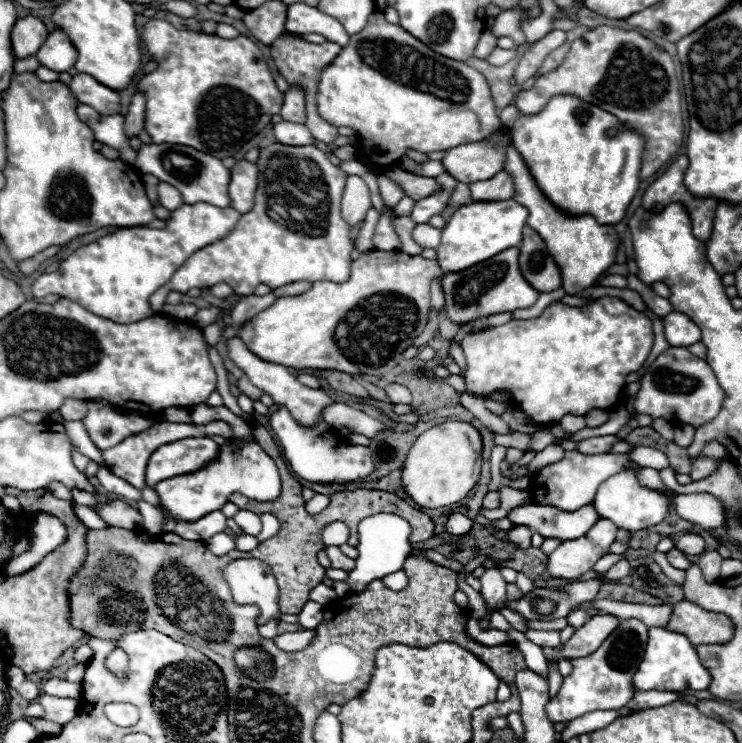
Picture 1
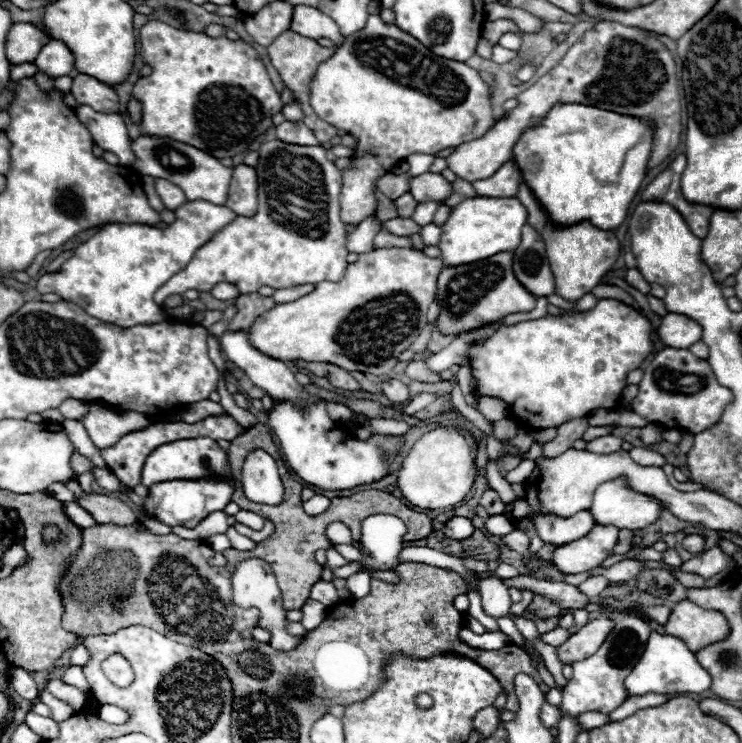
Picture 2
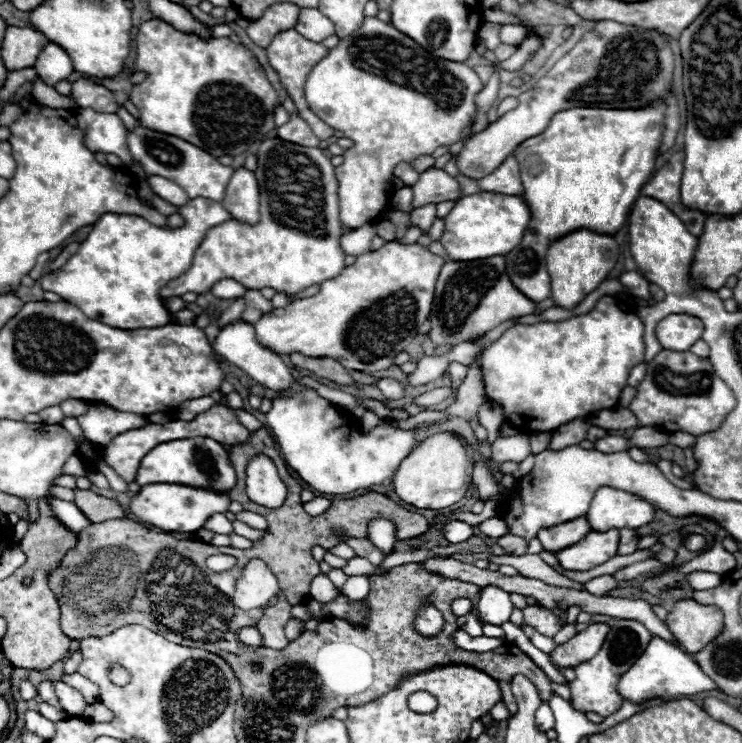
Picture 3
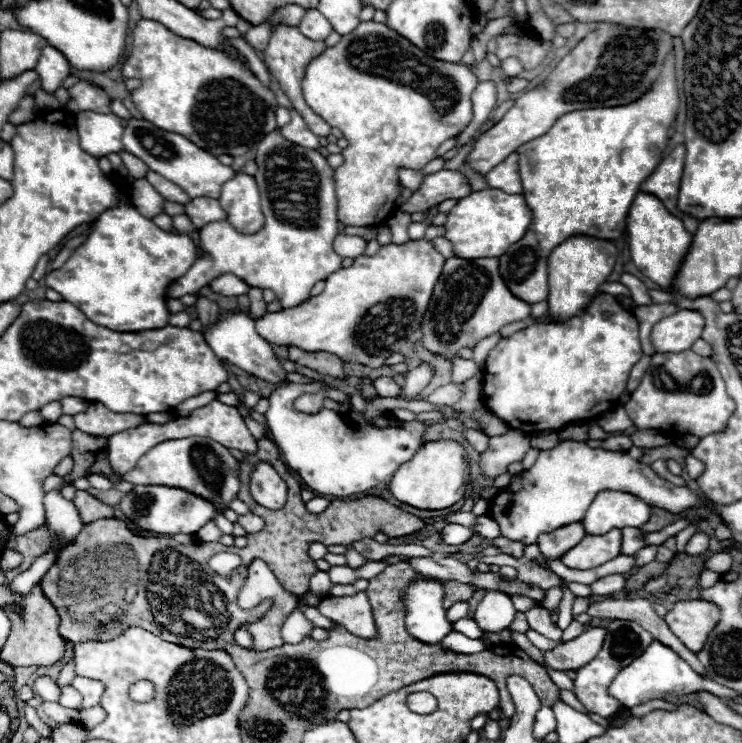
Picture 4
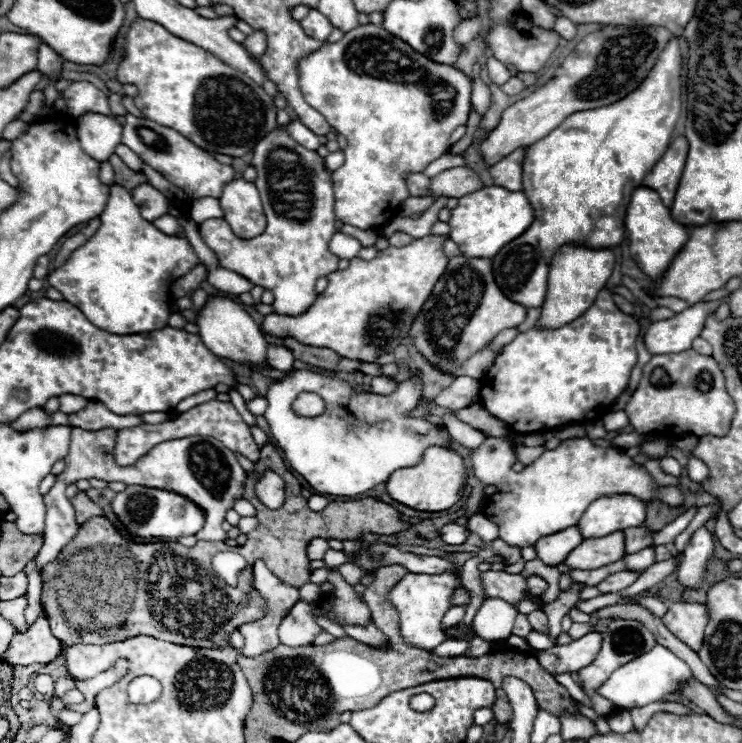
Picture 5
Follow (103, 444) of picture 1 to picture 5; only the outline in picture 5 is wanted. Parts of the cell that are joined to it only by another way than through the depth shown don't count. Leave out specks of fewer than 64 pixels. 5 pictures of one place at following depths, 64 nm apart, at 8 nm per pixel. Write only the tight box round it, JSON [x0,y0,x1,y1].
[68,400,142,430]

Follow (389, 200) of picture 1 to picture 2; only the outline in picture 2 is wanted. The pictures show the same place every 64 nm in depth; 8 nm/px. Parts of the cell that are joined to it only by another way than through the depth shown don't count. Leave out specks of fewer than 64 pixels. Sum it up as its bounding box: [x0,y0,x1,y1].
[378,174,408,201]

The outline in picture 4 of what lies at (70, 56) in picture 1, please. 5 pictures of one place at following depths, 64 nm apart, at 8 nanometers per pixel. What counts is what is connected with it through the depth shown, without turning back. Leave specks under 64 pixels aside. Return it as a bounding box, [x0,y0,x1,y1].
[36,46,70,94]

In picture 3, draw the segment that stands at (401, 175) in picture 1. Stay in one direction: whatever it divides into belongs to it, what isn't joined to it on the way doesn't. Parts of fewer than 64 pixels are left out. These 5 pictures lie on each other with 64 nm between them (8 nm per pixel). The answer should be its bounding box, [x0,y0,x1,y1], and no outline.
[412,168,462,208]

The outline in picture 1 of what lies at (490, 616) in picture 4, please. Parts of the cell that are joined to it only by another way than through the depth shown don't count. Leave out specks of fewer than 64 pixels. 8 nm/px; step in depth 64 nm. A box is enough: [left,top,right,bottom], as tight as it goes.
[480,568,506,610]

